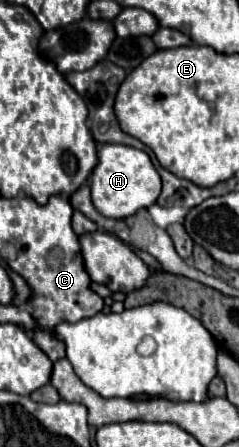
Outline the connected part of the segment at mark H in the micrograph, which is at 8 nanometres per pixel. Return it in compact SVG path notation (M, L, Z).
M105 143L97 153L97 165L91 173L91 201L95 209L113 219L125 219L139 209L151 207L161 191L161 179L149 155L141 149L117 143Z

